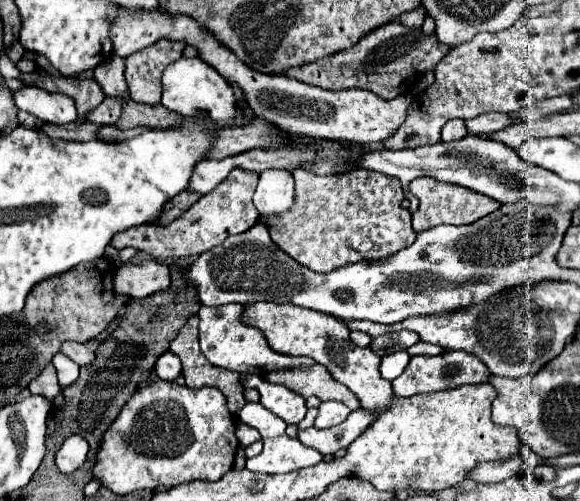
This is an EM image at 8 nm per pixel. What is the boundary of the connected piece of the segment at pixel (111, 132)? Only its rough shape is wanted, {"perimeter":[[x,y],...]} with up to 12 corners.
{"perimeter":[[100,126],[96,136],[104,142],[122,142],[140,136],[150,128],[118,130]]}

